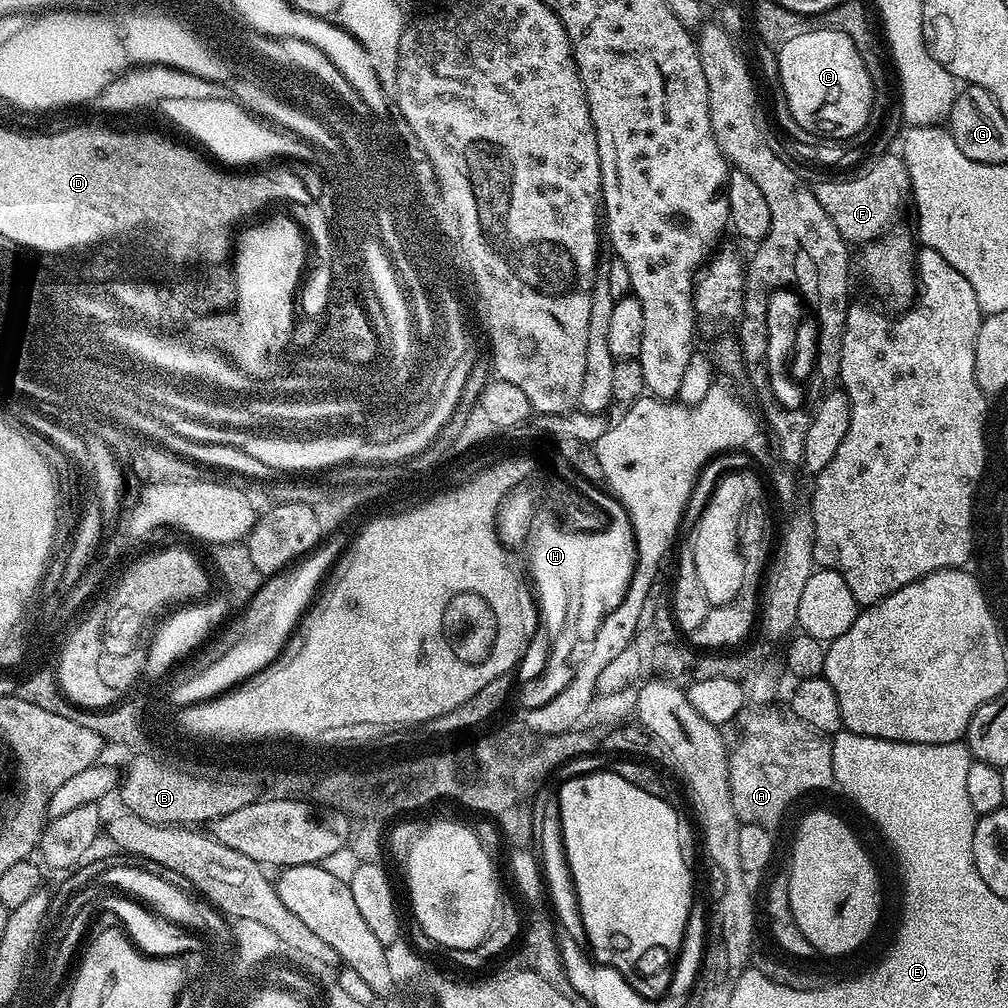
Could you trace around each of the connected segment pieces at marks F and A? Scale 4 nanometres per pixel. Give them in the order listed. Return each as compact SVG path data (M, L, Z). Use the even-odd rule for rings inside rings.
M903 155L880 156L865 172L856 172L853 176L840 174L837 180L824 180L815 185L814 191L822 210L830 214L830 222L849 242L867 242L877 240L893 227L904 207L909 207L912 183Z
M745 706L723 729L728 750L730 794L733 795L736 817L745 824L773 826L784 816L784 811L803 792L833 787L836 775L832 765L832 741L827 735L804 724L787 707Z

